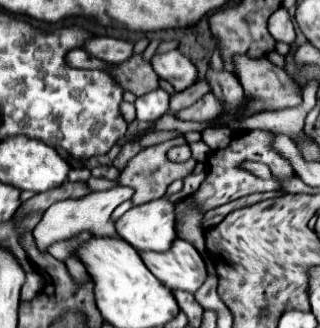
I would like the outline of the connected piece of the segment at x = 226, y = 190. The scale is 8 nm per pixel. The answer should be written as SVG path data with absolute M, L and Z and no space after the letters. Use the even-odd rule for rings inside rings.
M248 130L242 136L234 136L232 142L226 148L212 152L212 156L208 158L210 172L208 172L206 180L200 184L198 192L194 194L196 202L204 210L212 210L212 208L218 208L218 206L222 206L230 200L236 200L236 198L242 198L242 196L248 196L248 194L254 194L254 192L276 192L282 186L284 180L294 176L294 168L292 168L290 160L286 160L278 150L274 150L272 142L274 142L272 132L268 132L268 130ZM242 162L268 164L268 168L272 172L272 178L264 180L264 178L254 176L252 172L242 168Z

